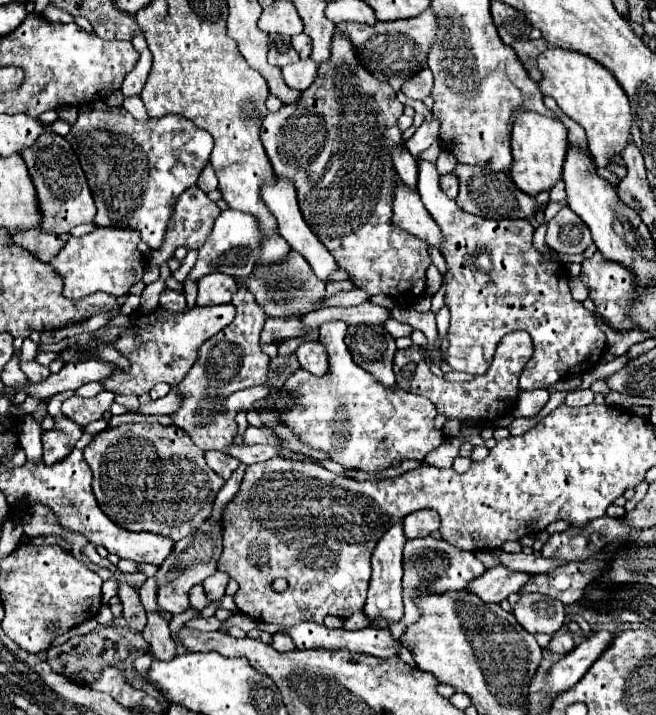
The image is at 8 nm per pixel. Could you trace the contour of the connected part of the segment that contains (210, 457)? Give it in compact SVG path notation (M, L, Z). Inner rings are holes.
M209 451L209 453L205 453L205 461L223 479L229 479L231 473L241 465L241 461L237 457L221 453L221 451L213 451L213 453Z

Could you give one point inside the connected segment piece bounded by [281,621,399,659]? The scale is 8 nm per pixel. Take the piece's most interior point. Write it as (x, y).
(306, 635)

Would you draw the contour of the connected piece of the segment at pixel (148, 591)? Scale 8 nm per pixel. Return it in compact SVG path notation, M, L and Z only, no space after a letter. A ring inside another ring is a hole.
M149 577L149 579L143 583L138 593L141 603L147 612L159 611L159 613L161 613L163 617L165 617L165 619L170 622L172 615L159 609L157 604L157 583L155 583L155 577Z

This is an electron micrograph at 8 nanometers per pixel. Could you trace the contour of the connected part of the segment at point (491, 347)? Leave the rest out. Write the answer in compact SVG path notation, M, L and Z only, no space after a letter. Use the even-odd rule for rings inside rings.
M419 157L417 191L425 209L445 235L447 295L451 311L447 363L453 371L481 375L487 371L503 335L523 329L535 343L535 353L519 378L521 391L549 389L563 377L591 371L603 355L605 333L593 325L593 313L575 301L563 265L545 261L533 247L533 225L527 219L483 219L463 211L439 185L435 163Z

